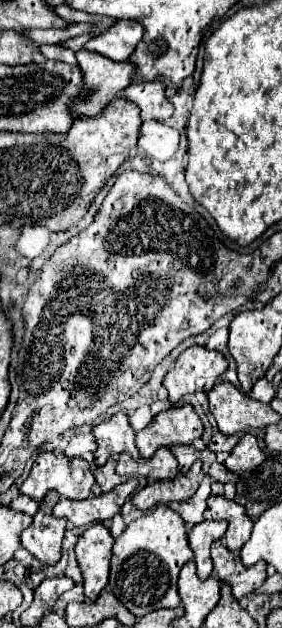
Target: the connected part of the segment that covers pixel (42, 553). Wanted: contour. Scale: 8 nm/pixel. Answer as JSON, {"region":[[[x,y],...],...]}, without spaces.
{"region":[[[49,491],[41,501],[33,523],[21,533],[21,545],[45,565],[55,565],[61,559],[61,543],[67,519],[53,517],[53,507],[57,501],[59,495]]]}

